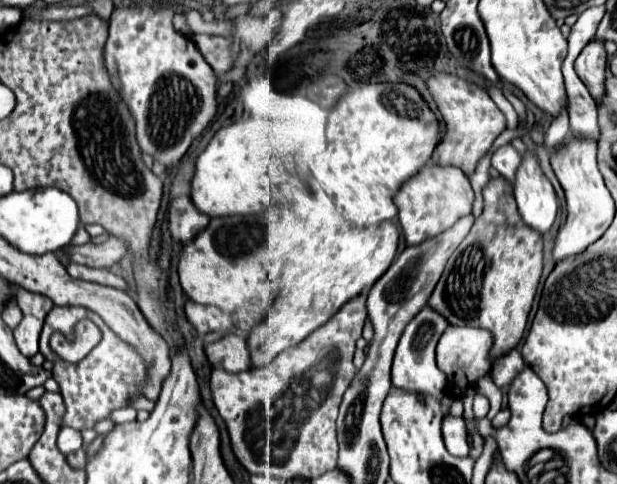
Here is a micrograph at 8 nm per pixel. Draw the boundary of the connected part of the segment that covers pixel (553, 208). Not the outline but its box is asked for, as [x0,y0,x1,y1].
[515,150,557,234]

